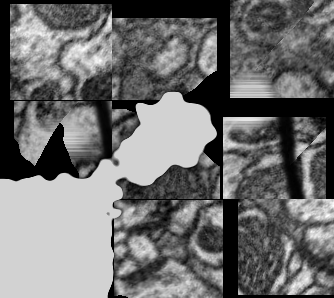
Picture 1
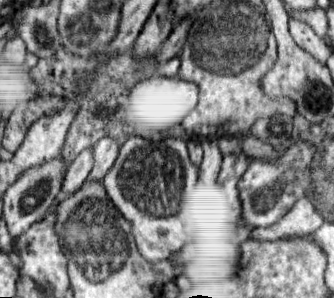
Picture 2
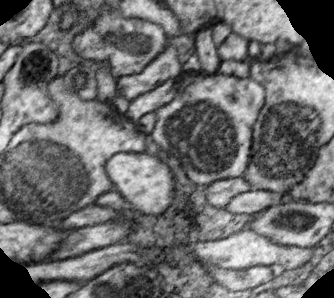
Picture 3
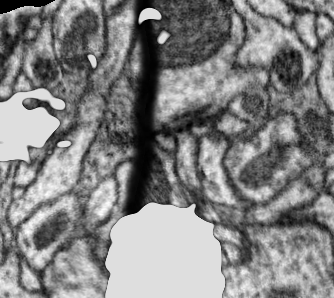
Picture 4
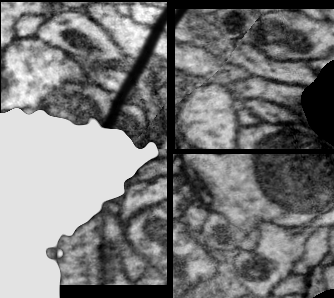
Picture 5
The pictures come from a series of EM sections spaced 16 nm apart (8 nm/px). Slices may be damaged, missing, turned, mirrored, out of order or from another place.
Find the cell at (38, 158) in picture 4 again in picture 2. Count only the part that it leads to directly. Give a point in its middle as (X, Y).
(25, 115)

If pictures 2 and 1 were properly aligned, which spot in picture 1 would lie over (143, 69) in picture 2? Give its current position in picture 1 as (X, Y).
(308, 59)

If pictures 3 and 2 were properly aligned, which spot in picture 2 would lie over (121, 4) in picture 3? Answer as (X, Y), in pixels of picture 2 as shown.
(311, 206)

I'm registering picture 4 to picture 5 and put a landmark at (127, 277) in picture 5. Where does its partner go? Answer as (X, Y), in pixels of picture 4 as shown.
(310, 201)

